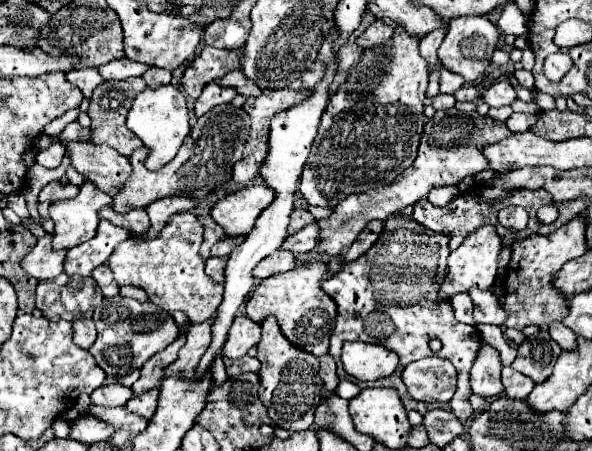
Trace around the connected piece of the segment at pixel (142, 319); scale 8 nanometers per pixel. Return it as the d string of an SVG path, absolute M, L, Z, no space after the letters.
M124 296L104 298L94 310L94 322L98 338L88 352L108 376L122 376L134 368L140 368L148 358L164 350L172 340L180 336L180 328L176 326L170 312L152 302L138 302Z

